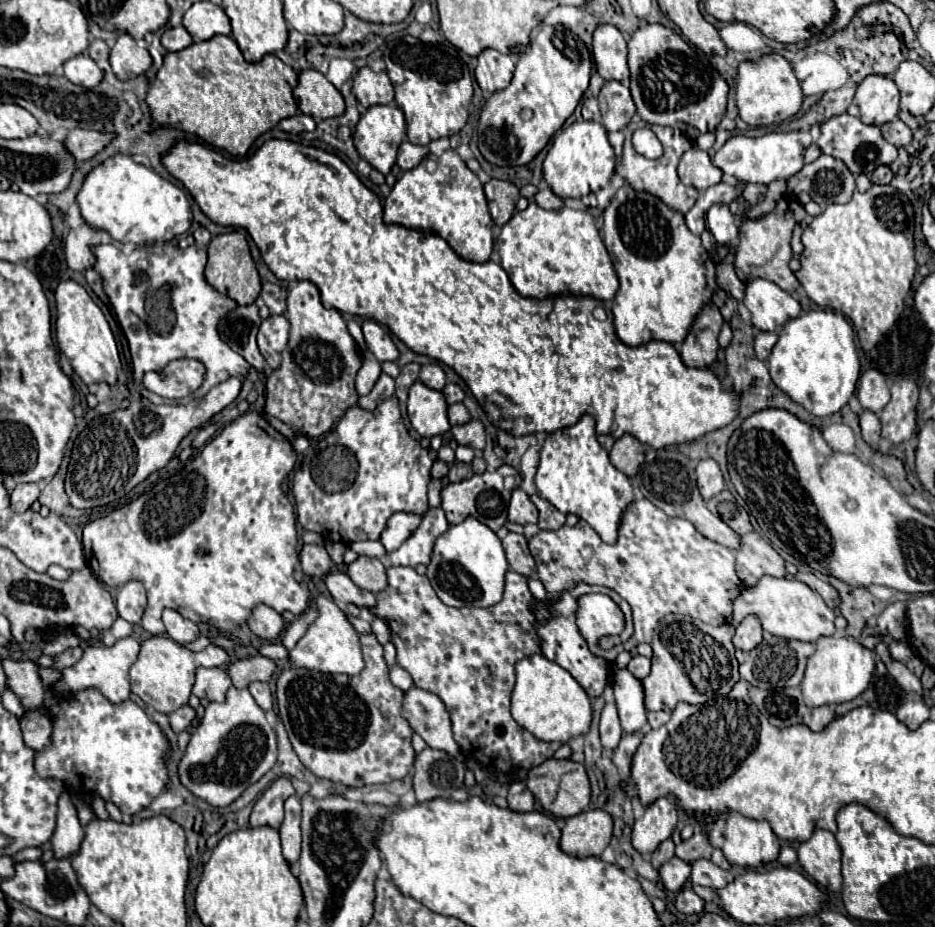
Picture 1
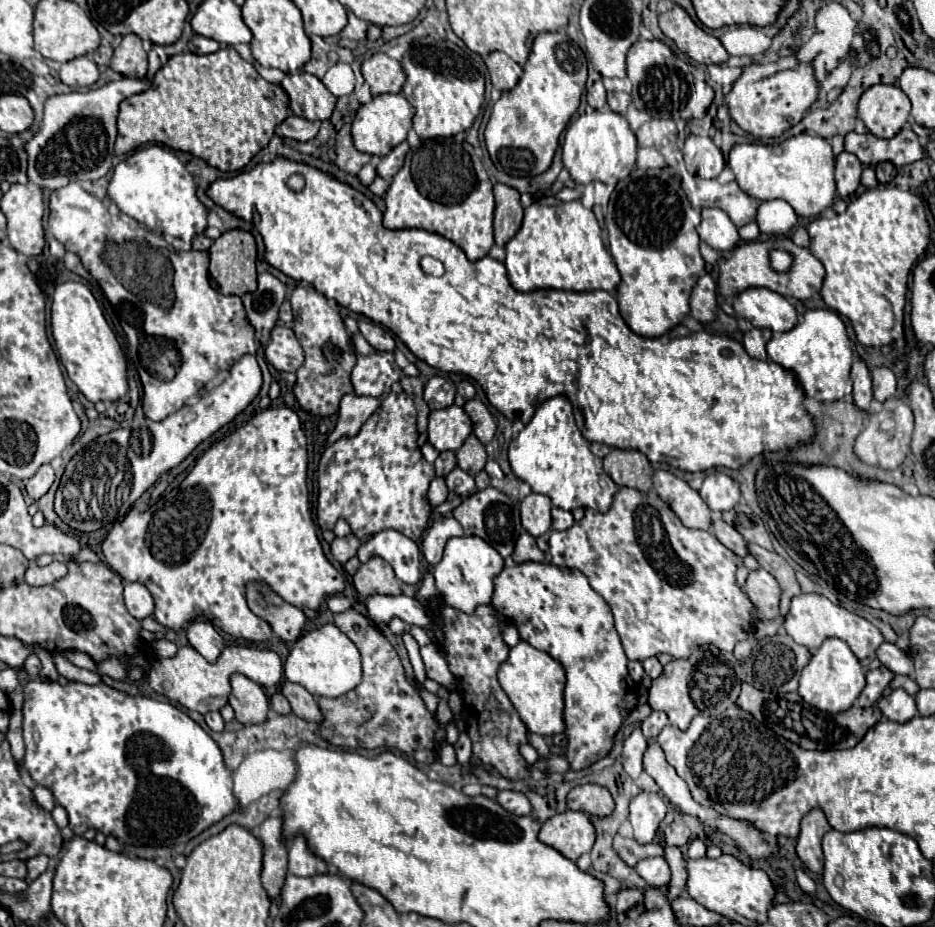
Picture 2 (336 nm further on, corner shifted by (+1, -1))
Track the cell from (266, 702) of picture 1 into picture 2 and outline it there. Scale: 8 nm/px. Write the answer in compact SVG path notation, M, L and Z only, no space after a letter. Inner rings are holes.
M279 692L273 694L269 702L271 702L271 710L277 712L277 714L289 714L291 712L291 706L289 706L287 698L283 694L279 694Z

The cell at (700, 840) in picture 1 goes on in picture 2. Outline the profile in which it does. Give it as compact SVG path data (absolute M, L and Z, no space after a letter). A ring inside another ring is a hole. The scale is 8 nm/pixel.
M617 834L617 838L613 840L613 848L617 850L617 854L623 858L625 864L635 866L639 860L643 858L651 858L651 856L665 856L665 850L659 842L651 842L651 844L637 844L633 838L623 838Z

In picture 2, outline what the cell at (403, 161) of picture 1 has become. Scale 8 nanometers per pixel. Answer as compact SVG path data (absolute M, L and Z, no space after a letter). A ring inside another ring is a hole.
M401 142L399 146L395 146L387 156L383 156L383 158L379 160L377 174L379 174L381 178L385 178L387 182L391 182L393 176L401 170L403 158L405 158L407 152L409 152L409 144L407 144L407 142Z

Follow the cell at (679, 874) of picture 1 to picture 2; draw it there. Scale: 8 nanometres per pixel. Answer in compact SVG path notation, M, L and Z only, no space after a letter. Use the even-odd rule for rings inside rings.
M645 858L635 866L637 874L653 888L665 888L671 880L671 870L665 858Z

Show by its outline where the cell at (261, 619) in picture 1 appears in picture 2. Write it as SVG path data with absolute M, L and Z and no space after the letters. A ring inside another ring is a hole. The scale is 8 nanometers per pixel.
M249 584L247 586L247 604L253 614L263 618L273 634L277 634L285 642L295 642L305 626L305 614L283 602L269 586L265 584Z

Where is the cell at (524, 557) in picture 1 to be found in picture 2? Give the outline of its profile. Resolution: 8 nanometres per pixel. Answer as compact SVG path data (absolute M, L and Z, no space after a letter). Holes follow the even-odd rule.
M523 532L515 544L515 552L513 552L513 560L517 564L523 562L545 562L545 554L537 548L535 538L529 532Z

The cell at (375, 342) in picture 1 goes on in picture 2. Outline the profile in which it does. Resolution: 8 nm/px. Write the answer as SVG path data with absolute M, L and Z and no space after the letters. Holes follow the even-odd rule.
M359 322L359 330L365 336L365 340L381 352L393 352L395 350L395 340L391 336L391 332L387 328L383 328L381 324L375 322Z

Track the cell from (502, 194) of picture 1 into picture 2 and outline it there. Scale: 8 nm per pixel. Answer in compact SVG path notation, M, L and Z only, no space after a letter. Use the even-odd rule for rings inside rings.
M505 184L493 186L495 194L495 244L505 246L509 238L519 230L523 220L523 206L519 202L519 192Z

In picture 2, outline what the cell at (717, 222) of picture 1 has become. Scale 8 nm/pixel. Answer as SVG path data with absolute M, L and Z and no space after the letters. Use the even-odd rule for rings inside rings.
M717 208L703 210L701 224L697 230L701 240L715 250L733 250L739 244L737 226L733 226L733 222L723 210L717 210Z

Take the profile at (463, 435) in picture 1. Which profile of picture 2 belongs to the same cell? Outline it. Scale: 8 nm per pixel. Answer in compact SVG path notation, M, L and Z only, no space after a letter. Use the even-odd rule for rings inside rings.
M471 434L455 454L457 454L457 466L469 472L471 476L481 472L487 462L485 444L475 434Z

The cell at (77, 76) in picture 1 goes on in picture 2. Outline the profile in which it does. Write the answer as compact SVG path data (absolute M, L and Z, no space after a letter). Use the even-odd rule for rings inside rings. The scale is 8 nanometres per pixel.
M89 56L69 60L61 66L59 78L69 86L91 86L99 78L97 64Z

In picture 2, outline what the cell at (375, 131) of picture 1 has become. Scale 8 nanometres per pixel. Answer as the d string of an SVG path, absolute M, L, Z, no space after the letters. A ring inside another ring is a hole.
M379 94L369 104L363 104L357 110L357 116L353 120L353 144L359 152L371 154L371 156L385 156L393 146L401 144L407 138L407 132L411 128L411 118L415 114L415 108L405 100L403 94Z

